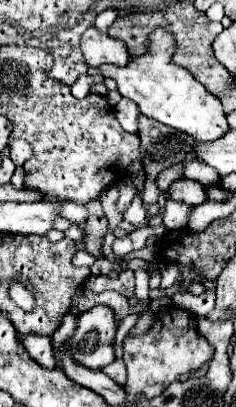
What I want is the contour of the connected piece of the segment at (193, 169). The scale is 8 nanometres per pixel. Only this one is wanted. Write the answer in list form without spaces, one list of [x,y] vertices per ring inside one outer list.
[[[184,160],[182,162],[182,176],[184,178],[194,178],[194,180],[202,182],[204,186],[214,184],[218,180],[218,176],[212,172],[212,168],[206,168],[206,164],[198,164],[196,160]]]

